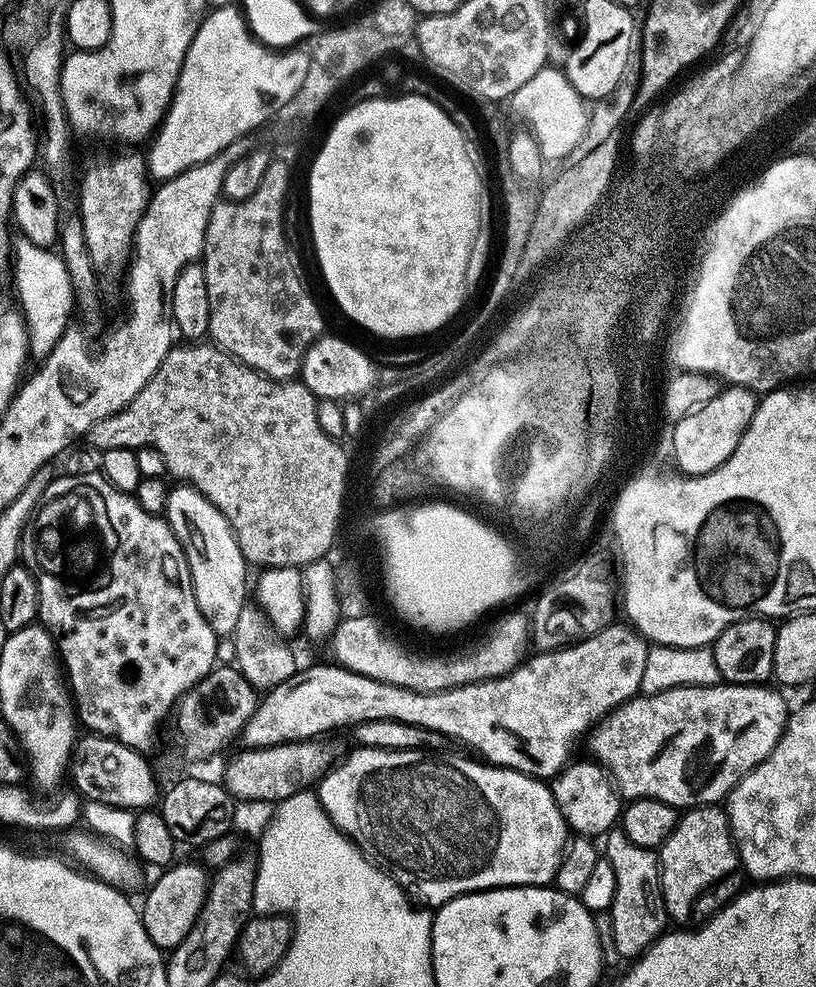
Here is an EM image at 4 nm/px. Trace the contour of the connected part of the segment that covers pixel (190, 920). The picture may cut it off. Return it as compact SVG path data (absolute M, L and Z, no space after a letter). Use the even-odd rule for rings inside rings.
M173 863L163 869L160 876L152 884L152 889L144 896L144 908L139 909L140 921L146 926L146 934L150 934L150 942L161 950L171 950L190 934L190 926L200 917L202 906L206 902L206 894L210 883L210 872L200 864Z

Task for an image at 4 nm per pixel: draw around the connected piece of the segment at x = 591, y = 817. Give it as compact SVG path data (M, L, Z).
M580 760L577 764L569 763L564 771L551 781L553 784L550 795L573 833L600 838L617 827L622 816L622 797L607 771L599 763L588 760Z

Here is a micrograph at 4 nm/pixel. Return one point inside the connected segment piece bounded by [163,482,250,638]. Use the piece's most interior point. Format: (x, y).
(219, 572)

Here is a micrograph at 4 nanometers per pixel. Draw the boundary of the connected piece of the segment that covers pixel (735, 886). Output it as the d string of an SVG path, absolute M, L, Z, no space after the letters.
M697 806L687 809L677 819L672 833L658 849L660 861L660 889L664 892L664 908L669 917L680 926L696 926L720 911L741 887L740 855L732 838L732 827L728 825L728 814L720 806Z

